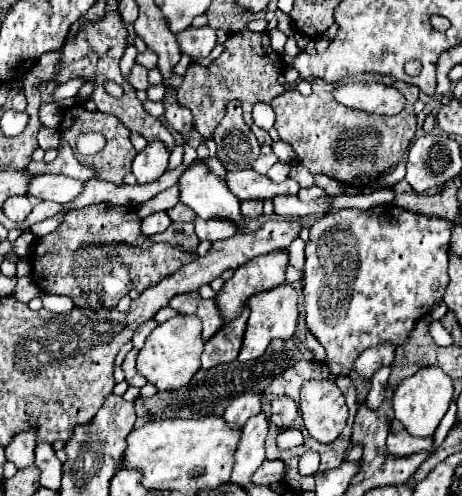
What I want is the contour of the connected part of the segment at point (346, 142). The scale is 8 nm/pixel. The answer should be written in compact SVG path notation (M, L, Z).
M360 73L344 77L342 81L336 83L336 87L360 81L376 81L398 89L406 99L402 113L388 117L344 107L336 103L336 99L332 97L334 85L324 79L312 81L312 93L308 97L300 95L296 89L286 89L282 95L270 101L272 109L276 111L274 127L278 129L280 139L292 145L292 149L298 155L298 161L310 173L312 175L322 173L344 185L356 185L356 187L364 185L364 179L366 181L378 179L380 175L388 173L392 165L402 161L417 130L417 116L413 106L419 96L419 89L416 86L398 81L392 75L380 75L380 73Z

